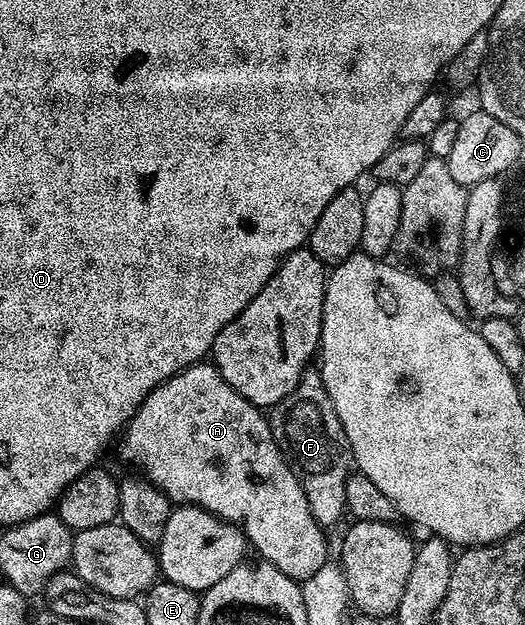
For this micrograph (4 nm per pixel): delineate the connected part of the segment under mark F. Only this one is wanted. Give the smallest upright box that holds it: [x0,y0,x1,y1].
[268,371,351,527]

